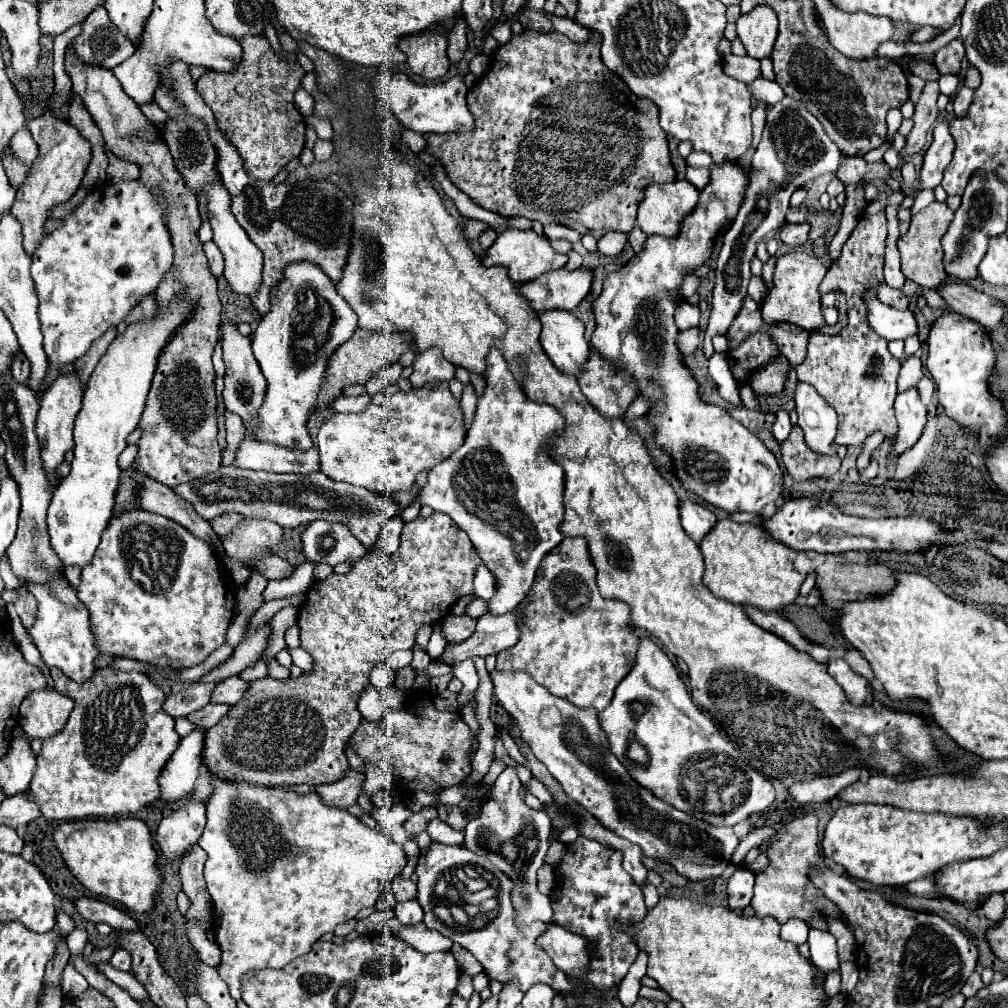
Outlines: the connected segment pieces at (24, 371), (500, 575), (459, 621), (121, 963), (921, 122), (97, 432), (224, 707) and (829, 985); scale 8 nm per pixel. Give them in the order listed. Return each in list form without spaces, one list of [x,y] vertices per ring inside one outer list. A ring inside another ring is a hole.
[[[20,354],[20,356],[16,356],[16,360],[14,360],[14,364],[12,364],[12,376],[14,376],[14,380],[18,380],[18,384],[24,384],[24,386],[28,386],[28,378],[30,378],[30,362],[26,360],[26,356],[24,354]]]
[[[490,348],[486,356],[484,380],[486,388],[478,398],[476,416],[466,434],[466,442],[448,460],[432,468],[418,500],[436,512],[448,514],[470,536],[478,556],[482,556],[484,564],[498,580],[498,592],[488,602],[490,612],[504,614],[524,600],[540,562],[564,540],[560,532],[564,516],[564,468],[552,458],[552,442],[566,430],[566,422],[554,406],[532,402],[526,396],[518,378],[512,376],[510,364],[506,364],[506,358],[494,348]]]
[[[464,614],[464,616],[446,616],[442,624],[444,624],[442,630],[448,642],[464,642],[472,636],[478,620]]]
[[[118,948],[118,950],[114,952],[114,956],[110,958],[110,964],[112,964],[116,970],[132,972],[132,968],[130,968],[130,954],[128,954],[126,950],[122,950],[122,948]]]
[[[926,82],[914,112],[914,152],[920,152],[924,148],[926,134],[934,124],[934,120],[938,118],[938,106],[936,106],[938,96],[940,96],[938,82]]]
[[[174,302],[166,312],[152,320],[142,320],[126,328],[122,336],[116,336],[108,346],[106,354],[92,372],[84,398],[82,410],[74,422],[74,460],[72,470],[52,496],[48,506],[48,532],[50,544],[62,564],[84,568],[90,564],[100,536],[112,518],[114,494],[118,488],[118,456],[126,448],[126,438],[138,426],[144,410],[144,402],[150,390],[150,382],[156,370],[156,360],[170,340],[174,330],[182,326],[188,316],[188,306]]]
[[[208,704],[208,706],[204,706],[202,710],[188,714],[188,718],[190,718],[198,728],[212,728],[212,726],[216,726],[216,724],[230,712],[230,708],[232,708],[232,706],[228,706],[228,704]]]
[[[830,972],[824,982],[824,990],[828,996],[834,996],[840,992],[840,972]]]

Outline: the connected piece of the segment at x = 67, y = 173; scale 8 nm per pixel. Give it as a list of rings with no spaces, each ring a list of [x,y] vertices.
[[[46,112],[44,116],[30,120],[26,126],[32,132],[32,138],[36,140],[40,154],[34,160],[32,168],[28,170],[22,186],[18,186],[12,214],[20,220],[22,234],[24,234],[24,248],[28,254],[32,254],[36,250],[36,246],[40,244],[40,240],[44,238],[42,226],[46,222],[48,210],[58,202],[70,200],[74,196],[74,192],[78,190],[82,176],[88,168],[90,156],[92,156],[92,148],[90,148],[90,142],[66,118],[62,120],[62,118]]]

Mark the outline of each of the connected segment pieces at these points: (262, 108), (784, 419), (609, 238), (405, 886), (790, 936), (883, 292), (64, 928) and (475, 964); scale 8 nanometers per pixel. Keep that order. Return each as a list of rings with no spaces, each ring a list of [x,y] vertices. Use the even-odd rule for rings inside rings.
[[[244,36],[240,44],[244,48],[244,56],[234,72],[224,74],[224,72],[210,70],[198,80],[196,86],[198,92],[202,92],[202,96],[206,98],[206,104],[216,114],[220,130],[226,132],[228,138],[238,148],[238,154],[244,158],[248,172],[256,178],[274,178],[278,170],[284,168],[292,158],[298,158],[304,148],[306,122],[294,104],[294,92],[300,86],[300,80],[306,72],[302,70],[300,64],[290,64],[278,58],[264,36]]]
[[[786,410],[776,412],[776,422],[774,422],[774,428],[772,428],[774,438],[776,438],[778,442],[786,440],[788,434],[790,434],[790,428],[792,428],[792,424],[790,424],[790,414],[788,414]]]
[[[618,231],[608,232],[598,240],[598,250],[602,254],[606,254],[606,256],[616,256],[616,254],[622,252],[626,240],[628,240],[628,236],[625,233]]]
[[[400,874],[396,876],[396,880],[392,882],[392,892],[396,896],[398,902],[404,902],[404,900],[410,900],[416,896],[416,884],[414,882],[408,882],[404,880]]]
[[[788,920],[786,924],[782,924],[782,930],[780,930],[780,938],[782,940],[790,940],[794,944],[804,944],[808,940],[808,924],[804,920]]]
[[[882,284],[880,290],[878,290],[878,298],[892,306],[892,308],[898,308],[898,310],[908,310],[908,298],[904,296],[902,290],[896,290],[896,288],[890,288],[888,284]]]
[[[58,912],[58,930],[64,934],[64,936],[68,936],[72,930],[76,928],[76,924],[74,924],[74,920],[66,914],[66,912]]]
[[[454,944],[450,952],[452,952],[452,956],[456,958],[456,962],[458,962],[458,966],[462,968],[462,972],[466,972],[466,974],[474,976],[474,974],[478,974],[478,972],[482,972],[482,970],[484,970],[484,968],[482,968],[482,964],[474,958],[474,954],[470,954],[468,950],[464,950],[462,946]]]

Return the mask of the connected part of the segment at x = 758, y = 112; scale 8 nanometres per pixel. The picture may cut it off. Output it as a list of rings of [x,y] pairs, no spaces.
[[[756,102],[756,108],[751,114],[751,121],[753,125],[753,141],[752,148],[756,148],[762,138],[762,132],[764,132],[764,120],[766,120],[766,112],[770,110],[770,104],[762,104],[762,102]]]

